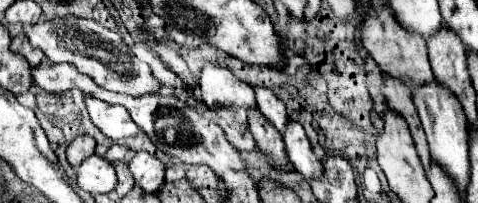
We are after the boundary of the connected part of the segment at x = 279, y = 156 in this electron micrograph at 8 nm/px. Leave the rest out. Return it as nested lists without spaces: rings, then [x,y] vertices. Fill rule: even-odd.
[[[257,107],[249,109],[249,131],[251,131],[251,135],[257,143],[257,149],[261,153],[265,153],[279,169],[287,167],[283,137],[277,133],[273,123],[269,123],[265,119],[265,115],[261,115],[261,111]]]

